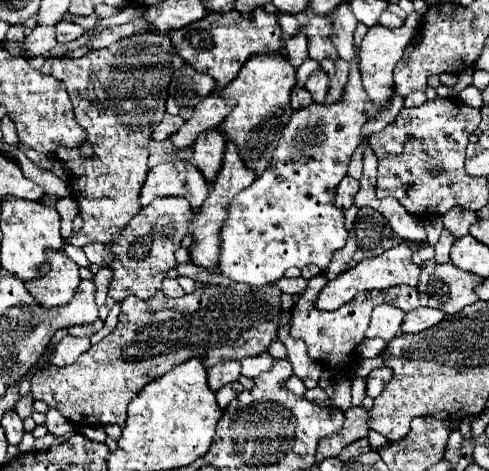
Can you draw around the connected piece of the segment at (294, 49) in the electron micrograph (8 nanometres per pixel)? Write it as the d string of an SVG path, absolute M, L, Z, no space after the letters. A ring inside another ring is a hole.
M299 33L295 37L291 37L289 41L285 41L285 53L289 63L299 69L299 65L307 59L307 39L305 33Z

